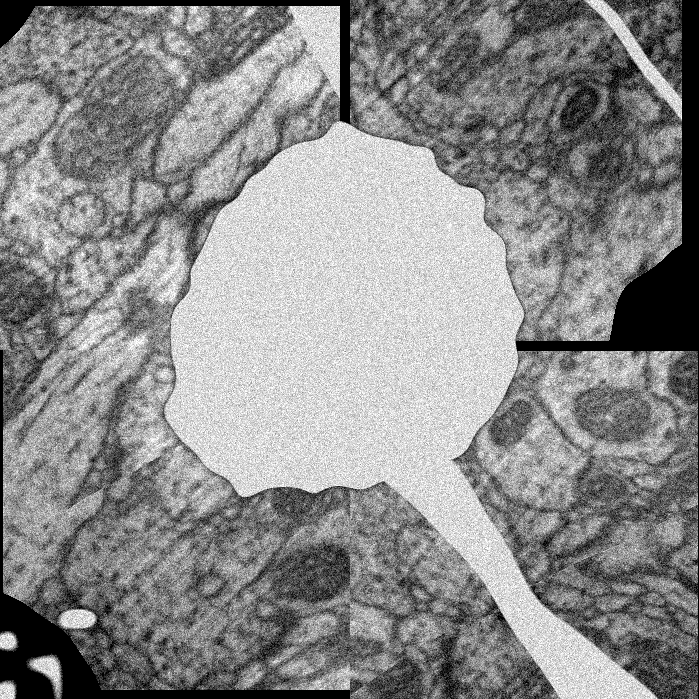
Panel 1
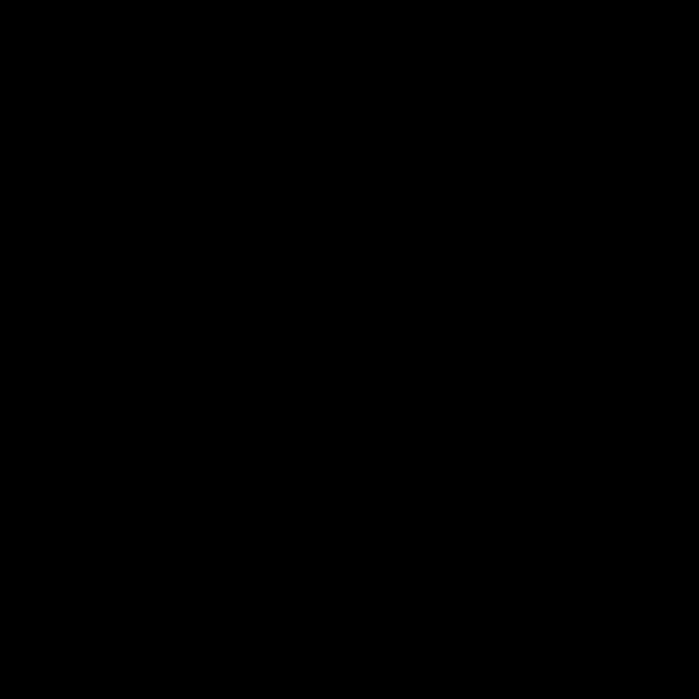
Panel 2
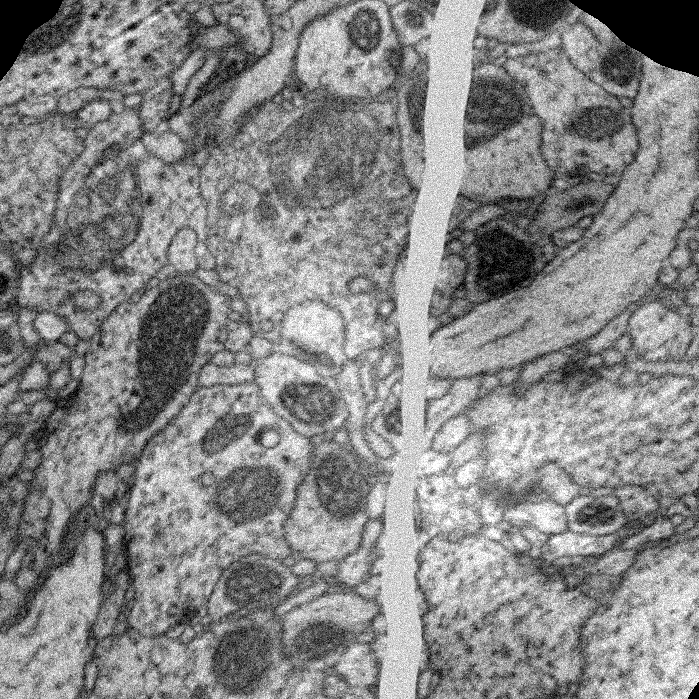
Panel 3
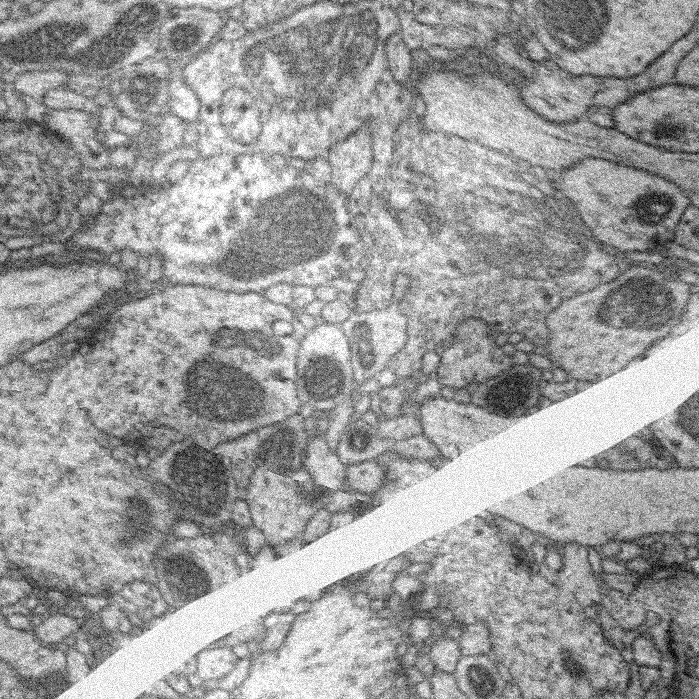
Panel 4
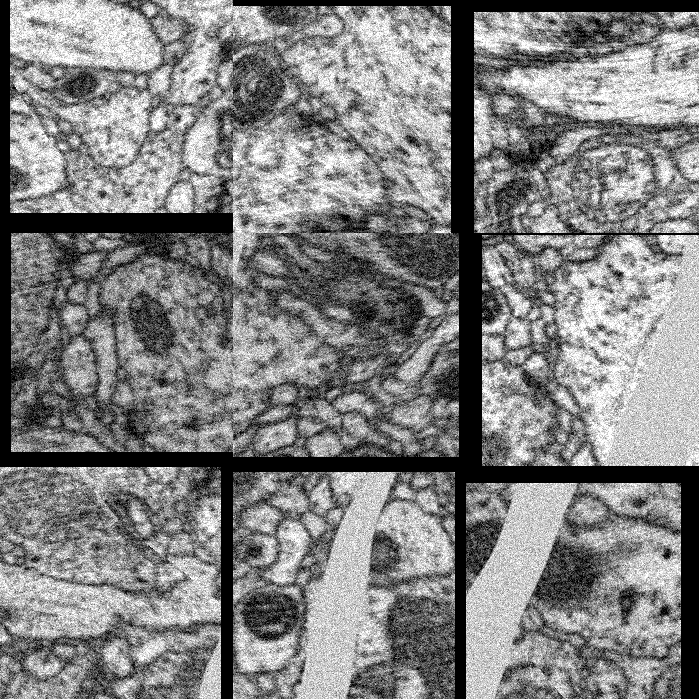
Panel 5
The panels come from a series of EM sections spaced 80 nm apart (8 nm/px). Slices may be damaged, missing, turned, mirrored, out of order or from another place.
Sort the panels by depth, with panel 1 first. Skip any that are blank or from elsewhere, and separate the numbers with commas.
1, 5, 4, 3

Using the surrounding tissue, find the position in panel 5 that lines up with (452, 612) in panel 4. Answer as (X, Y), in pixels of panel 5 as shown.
(501, 386)

